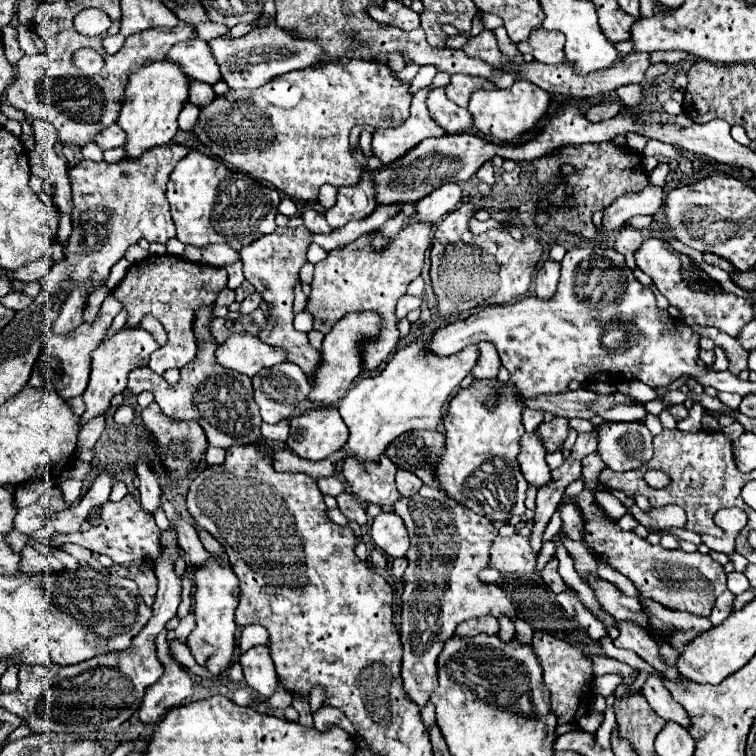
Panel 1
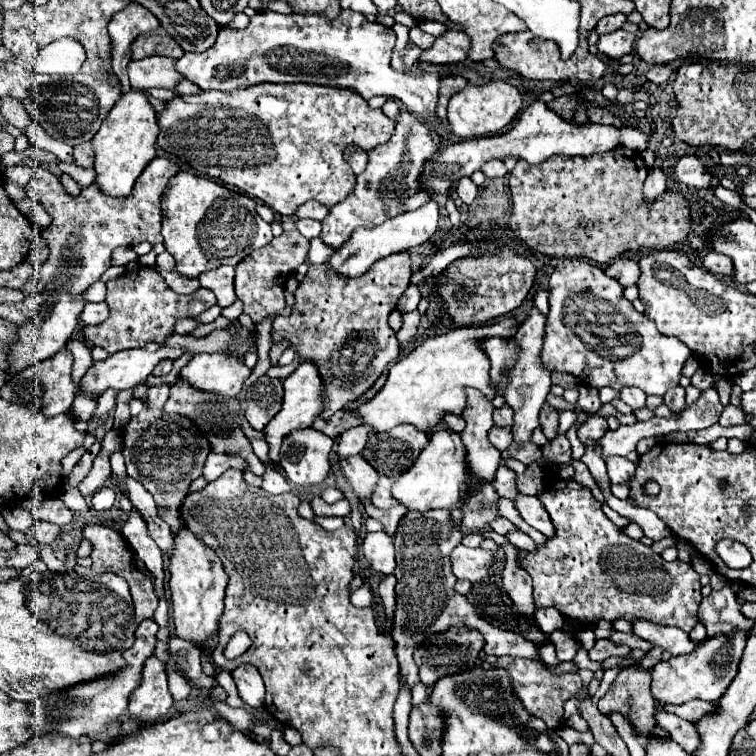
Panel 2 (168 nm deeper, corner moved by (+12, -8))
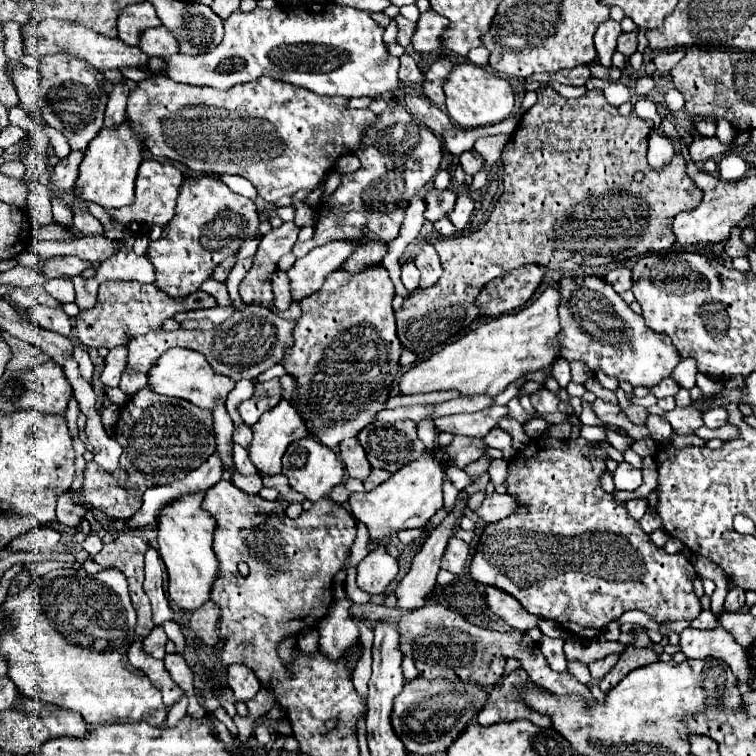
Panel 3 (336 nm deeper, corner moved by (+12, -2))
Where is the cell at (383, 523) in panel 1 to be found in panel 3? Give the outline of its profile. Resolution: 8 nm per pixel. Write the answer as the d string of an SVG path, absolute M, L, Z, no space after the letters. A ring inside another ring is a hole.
M370 543L370 553L358 565L358 587L368 593L382 593L398 575L398 561L388 553L384 543Z

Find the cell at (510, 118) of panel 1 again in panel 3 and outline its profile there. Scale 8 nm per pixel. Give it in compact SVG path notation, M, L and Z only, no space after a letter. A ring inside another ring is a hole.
M460 63L454 65L452 75L444 83L446 93L446 111L450 119L464 129L474 129L482 125L494 125L510 117L514 109L514 91L508 79L496 77L494 73L486 71L484 67L478 67L474 63Z

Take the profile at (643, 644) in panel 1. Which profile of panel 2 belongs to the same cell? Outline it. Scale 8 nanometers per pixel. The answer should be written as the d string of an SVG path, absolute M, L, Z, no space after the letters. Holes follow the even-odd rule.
M702 700L688 701L682 705L664 705L664 711L674 713L679 717L695 723L704 715L713 712L715 703Z

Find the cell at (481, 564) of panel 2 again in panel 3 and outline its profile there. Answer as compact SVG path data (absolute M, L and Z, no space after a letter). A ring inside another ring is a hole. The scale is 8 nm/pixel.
M452 537L448 541L448 547L444 551L444 557L440 561L440 567L458 575L462 573L462 569L466 567L466 561L468 561L468 553L470 553L470 545L464 543L462 539L458 537Z

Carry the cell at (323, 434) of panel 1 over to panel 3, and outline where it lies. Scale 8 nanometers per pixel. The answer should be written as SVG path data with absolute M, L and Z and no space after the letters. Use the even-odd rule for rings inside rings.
M304 437L304 439L298 439L298 441L290 443L284 457L282 457L282 465L284 465L284 475L288 477L290 485L298 493L308 497L310 501L318 501L324 495L328 495L330 489L334 485L338 485L342 481L342 477L344 477L344 465L336 457L336 453L332 449L324 447L322 443L318 443L312 437Z

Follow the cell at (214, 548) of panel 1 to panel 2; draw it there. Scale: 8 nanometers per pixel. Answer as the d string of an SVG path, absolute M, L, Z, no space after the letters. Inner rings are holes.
M158 385L148 389L148 407L128 421L122 431L122 445L126 473L148 489L156 503L158 515L176 534L183 525L179 516L180 505L188 493L190 483L202 475L210 445L204 433L200 433L200 429L196 429L188 417L180 417L178 413L164 413L168 387L170 385Z

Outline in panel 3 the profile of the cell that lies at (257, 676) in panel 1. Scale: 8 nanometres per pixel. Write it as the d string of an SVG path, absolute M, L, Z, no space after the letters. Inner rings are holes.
M234 663L226 669L226 673L228 673L228 685L232 687L234 697L238 701L248 701L260 691L260 681L248 665Z

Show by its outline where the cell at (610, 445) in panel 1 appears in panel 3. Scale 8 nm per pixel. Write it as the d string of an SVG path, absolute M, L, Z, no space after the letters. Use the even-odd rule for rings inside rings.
M620 461L614 471L614 483L616 483L616 489L634 491L642 485L642 473L640 473L640 469L632 467L630 463Z

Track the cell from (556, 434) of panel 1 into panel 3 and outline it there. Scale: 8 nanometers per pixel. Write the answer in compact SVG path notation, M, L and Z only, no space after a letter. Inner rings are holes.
M546 387L540 389L540 391L534 391L534 393L530 395L530 399L532 399L532 407L534 407L536 413L540 413L540 415L558 411L558 403L560 403L560 399L558 399L552 391L548 391Z

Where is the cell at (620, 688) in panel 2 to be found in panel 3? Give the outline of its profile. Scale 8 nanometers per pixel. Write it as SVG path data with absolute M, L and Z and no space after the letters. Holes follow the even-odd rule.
M628 647L624 653L620 653L620 659L618 663L610 669L610 673L600 681L600 689L602 693L608 693L610 689L614 689L630 671L638 669L638 667L644 667L644 665L650 665L658 661L658 655L656 651L652 649L642 649L642 647Z

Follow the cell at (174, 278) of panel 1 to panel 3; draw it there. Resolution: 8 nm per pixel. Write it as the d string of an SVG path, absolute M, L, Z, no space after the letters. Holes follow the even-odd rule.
M104 281L100 283L98 291L98 305L92 311L80 311L76 317L76 331L78 339L86 347L118 347L130 343L134 337L160 329L162 323L168 317L174 317L180 311L192 311L192 309L206 309L216 307L218 301L204 293L196 291L186 297L170 297L162 289L158 289L154 283L138 283L138 281Z

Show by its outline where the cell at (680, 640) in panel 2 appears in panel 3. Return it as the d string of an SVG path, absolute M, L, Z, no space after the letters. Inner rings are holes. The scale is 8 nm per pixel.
M686 627L680 633L682 639L682 653L686 657L704 659L704 657L716 657L724 659L740 683L748 683L748 655L744 655L744 649L724 631L722 627L716 629L694 629Z

